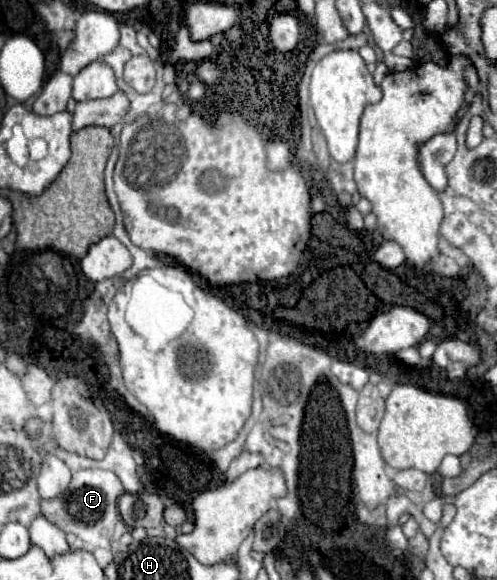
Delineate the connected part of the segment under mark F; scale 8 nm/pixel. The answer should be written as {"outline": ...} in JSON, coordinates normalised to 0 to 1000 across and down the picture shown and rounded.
{"outline":[[[167,809],[151,812],[147,826],[135,840],[135,847],[111,860],[82,860],[82,888],[99,895],[107,905],[115,905],[131,919],[147,919],[171,936],[175,950],[187,950],[195,943],[219,947],[231,902],[239,895],[235,860],[247,853],[247,836],[239,822],[223,812],[207,809]]]}

